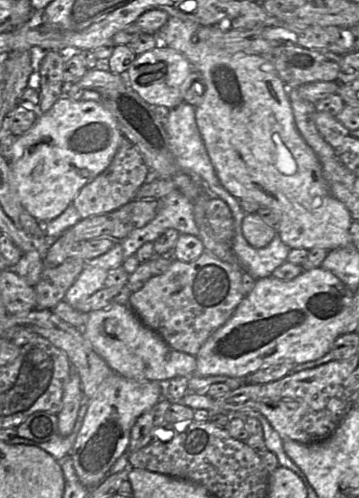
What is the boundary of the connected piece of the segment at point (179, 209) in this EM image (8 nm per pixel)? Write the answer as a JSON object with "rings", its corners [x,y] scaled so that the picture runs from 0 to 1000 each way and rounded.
{"rings":[[[485,382],[460,396],[440,402],[440,424],[435,434],[396,458],[370,462],[340,484],[343,524],[370,510],[409,486],[429,486],[465,460],[490,460],[501,470],[554,474],[557,464],[538,434],[535,408],[499,382]]]}

